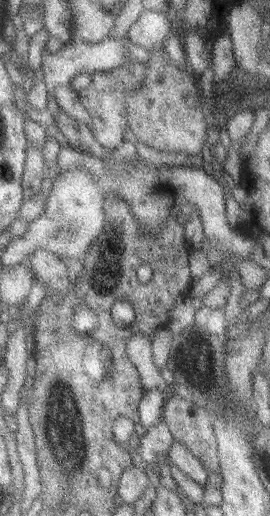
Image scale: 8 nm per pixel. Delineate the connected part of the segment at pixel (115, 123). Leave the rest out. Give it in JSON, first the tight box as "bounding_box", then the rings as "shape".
{"bounding_box":[76,62,146,158],"shape":[[[128,62],[119,64],[113,69],[104,72],[91,73],[91,82],[82,90],[76,92],[79,103],[90,115],[90,123],[87,123],[88,131],[94,136],[99,147],[104,147],[107,152],[106,158],[110,157],[111,151],[127,138],[126,111],[124,105],[124,95],[127,90],[134,90],[145,75],[146,67],[141,62]]]}

